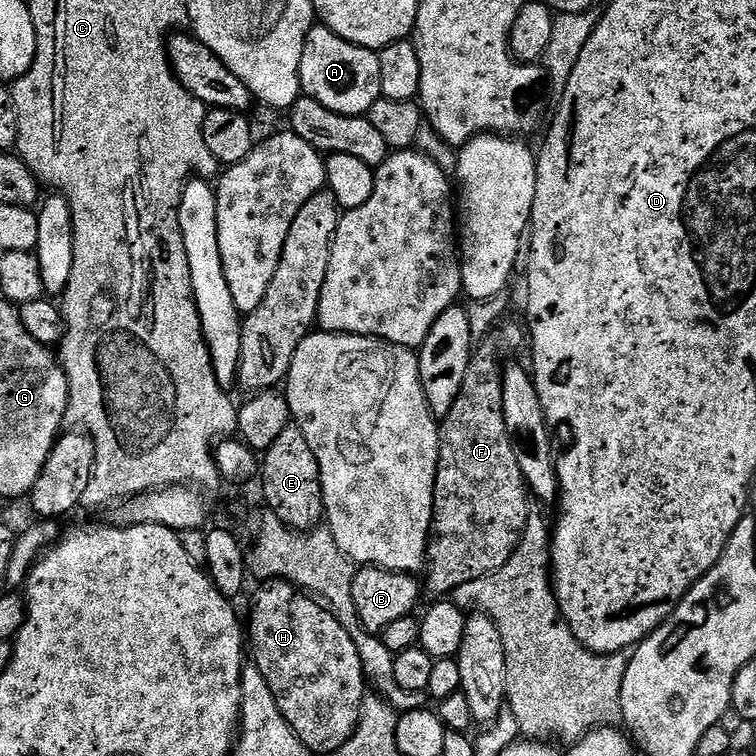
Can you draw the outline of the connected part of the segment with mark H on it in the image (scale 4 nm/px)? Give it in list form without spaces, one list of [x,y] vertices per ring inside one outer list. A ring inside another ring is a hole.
[[[272,578],[267,582],[269,584],[253,598],[252,617],[246,620],[246,636],[250,641],[251,659],[262,674],[262,678],[266,678],[266,686],[270,686],[270,694],[274,694],[274,702],[278,704],[278,710],[282,714],[282,718],[284,718],[290,726],[290,730],[293,734],[297,736],[313,754],[320,754],[320,752],[339,753],[341,746],[354,734],[356,723],[360,721],[360,707],[364,705],[364,697],[366,695],[366,689],[364,689],[366,677],[364,667],[362,666],[362,658],[358,654],[358,646],[354,646],[354,640],[350,638],[350,634],[346,634],[346,630],[342,626],[340,619],[325,607],[319,599],[297,590],[297,588],[289,584],[287,580]]]

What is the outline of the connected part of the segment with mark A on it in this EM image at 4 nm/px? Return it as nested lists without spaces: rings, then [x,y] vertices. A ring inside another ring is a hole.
[[[314,26],[310,30],[310,34],[306,38],[306,46],[302,50],[302,62],[300,63],[300,86],[303,95],[314,98],[318,102],[322,102],[322,106],[326,106],[326,110],[334,110],[338,114],[346,114],[347,116],[362,116],[368,113],[374,106],[374,102],[381,99],[380,95],[380,53],[379,51],[363,48],[357,44],[346,42],[338,34],[334,34],[330,29],[323,26]]]

